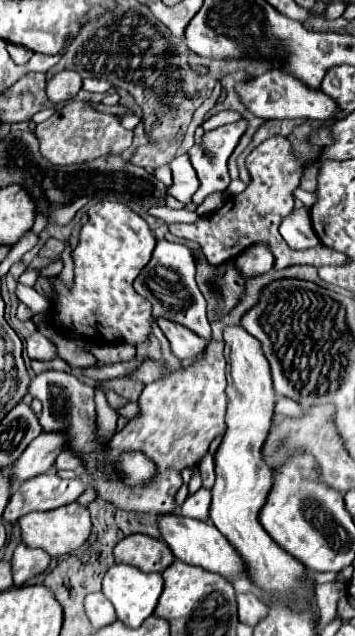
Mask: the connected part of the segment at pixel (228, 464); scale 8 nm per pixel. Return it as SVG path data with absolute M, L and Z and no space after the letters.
M228 326L224 330L224 342L230 350L228 356L228 410L226 410L226 432L214 454L216 466L216 484L212 488L210 520L212 524L234 544L244 562L248 564L250 580L270 592L274 598L282 600L296 588L308 588L306 568L286 554L258 522L258 512L266 502L266 496L272 488L272 470L264 462L262 446L268 436L276 392L272 388L270 364L262 356L258 340L250 336L240 326Z

